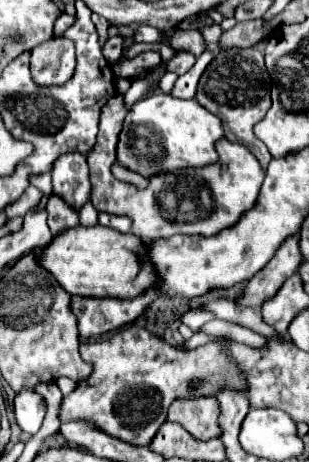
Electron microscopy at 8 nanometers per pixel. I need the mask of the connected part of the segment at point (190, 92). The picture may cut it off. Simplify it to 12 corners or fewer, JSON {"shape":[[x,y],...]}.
{"shape":[[203,53],[185,75],[177,79],[171,95],[193,99],[199,77],[215,53]]}

